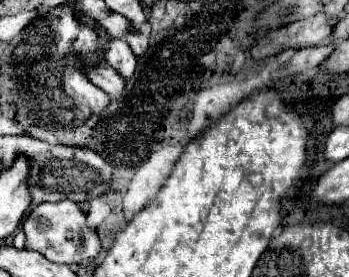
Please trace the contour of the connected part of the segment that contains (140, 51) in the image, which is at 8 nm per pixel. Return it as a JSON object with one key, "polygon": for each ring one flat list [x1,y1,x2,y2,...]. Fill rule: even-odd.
{"polygon":[[142,25,142,31,130,35,128,45,130,45,130,49,134,51,134,55,142,57,142,55,148,51,148,39,150,39,150,33,148,33,148,27,146,27,146,25]]}

